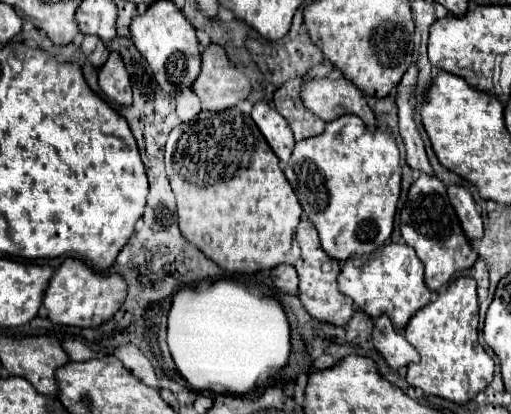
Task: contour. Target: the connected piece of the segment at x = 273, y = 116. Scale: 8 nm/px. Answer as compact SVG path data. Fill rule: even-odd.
M271 102L253 104L251 118L255 120L257 128L265 136L271 150L285 164L293 152L293 146L295 146L293 132L289 130L289 124L285 122L285 118L275 110L275 106Z

